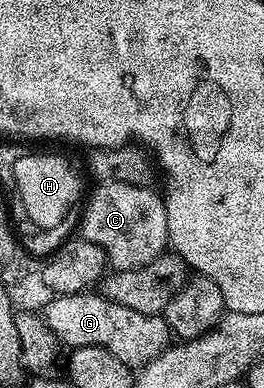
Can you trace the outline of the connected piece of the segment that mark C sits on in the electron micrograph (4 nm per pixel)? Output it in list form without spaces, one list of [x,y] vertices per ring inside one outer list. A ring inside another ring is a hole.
[[[106,180],[84,201],[85,210],[80,217],[79,232],[84,239],[104,249],[108,263],[118,272],[138,268],[166,251],[169,244],[167,222],[169,212],[164,199],[153,193],[152,187],[140,188],[127,182]]]

